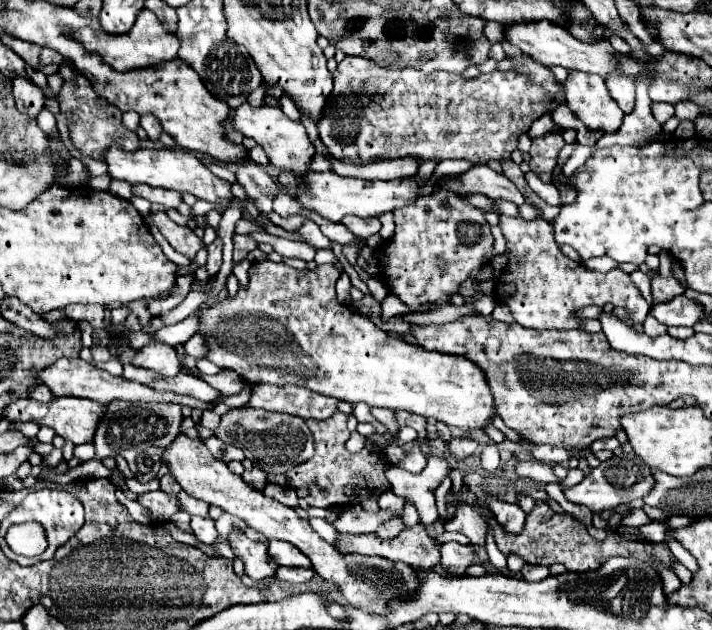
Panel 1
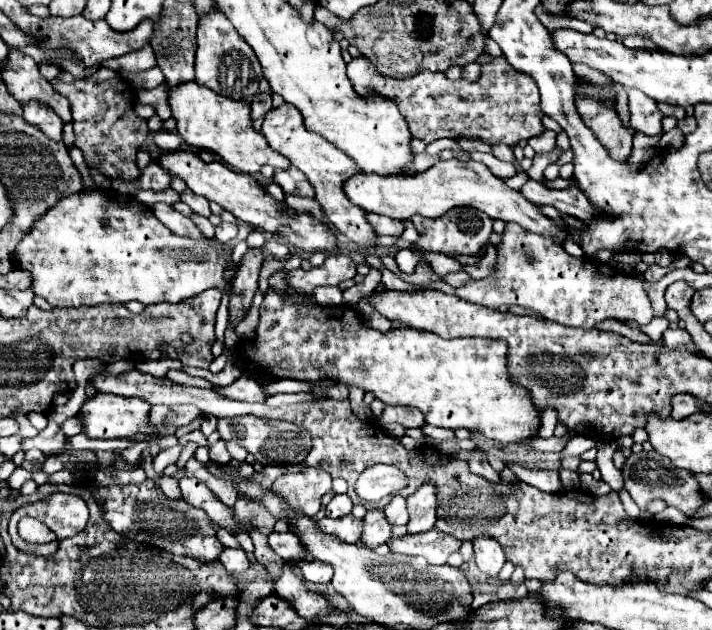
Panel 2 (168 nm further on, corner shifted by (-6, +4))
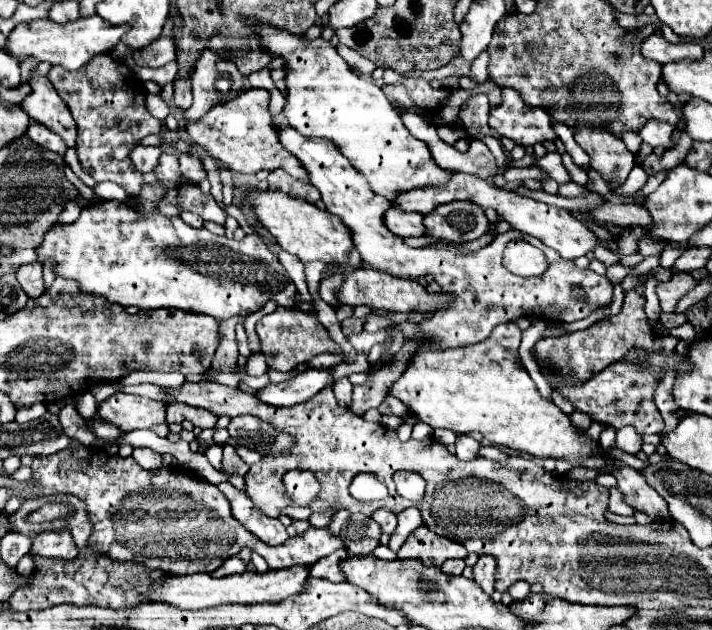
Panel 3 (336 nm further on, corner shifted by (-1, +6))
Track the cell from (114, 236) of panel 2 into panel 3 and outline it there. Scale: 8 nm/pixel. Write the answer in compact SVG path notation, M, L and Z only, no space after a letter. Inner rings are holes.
M97 201L81 209L75 223L55 223L35 249L37 261L53 261L55 277L75 281L83 293L99 295L123 307L135 305L139 309L189 309L191 313L207 313L219 321L261 309L265 301L273 299L279 307L295 305L295 285L279 259L271 253L259 235L245 235L241 241L213 235L207 229L193 229L181 217L165 217L161 213L139 213L121 201ZM195 253L211 253L211 261L199 261Z

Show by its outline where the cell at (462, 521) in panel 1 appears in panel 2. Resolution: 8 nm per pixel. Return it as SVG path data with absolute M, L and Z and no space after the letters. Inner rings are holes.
M486 537L474 539L474 559L476 559L478 569L486 573L488 577L496 577L502 565L506 563L502 547L496 541L486 539Z

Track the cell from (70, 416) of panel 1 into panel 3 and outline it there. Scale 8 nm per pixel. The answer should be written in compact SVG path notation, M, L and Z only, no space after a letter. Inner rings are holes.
M115 393L97 407L97 415L105 423L111 423L125 433L135 429L149 429L159 437L167 437L169 433L169 425L165 421L165 403L147 397Z

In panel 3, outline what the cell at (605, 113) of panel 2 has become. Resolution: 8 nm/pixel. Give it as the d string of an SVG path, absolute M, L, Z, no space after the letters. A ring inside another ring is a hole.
M583 125L575 133L575 141L589 153L591 167L603 177L613 179L611 189L621 185L629 171L635 167L635 155L625 147L625 143L607 129L597 129L593 125Z

